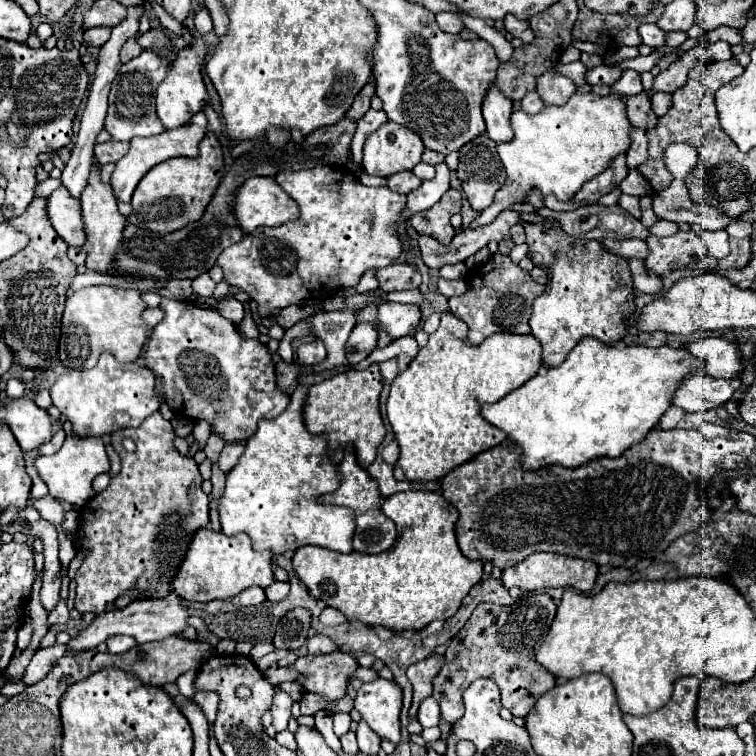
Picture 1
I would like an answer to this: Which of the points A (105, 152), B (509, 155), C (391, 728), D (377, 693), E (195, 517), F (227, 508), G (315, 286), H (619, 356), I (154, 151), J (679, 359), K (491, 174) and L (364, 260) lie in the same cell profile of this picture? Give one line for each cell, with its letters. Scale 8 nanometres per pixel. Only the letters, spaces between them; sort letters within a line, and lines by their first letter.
A
B
C D
E
F
G L
H J
I
K

